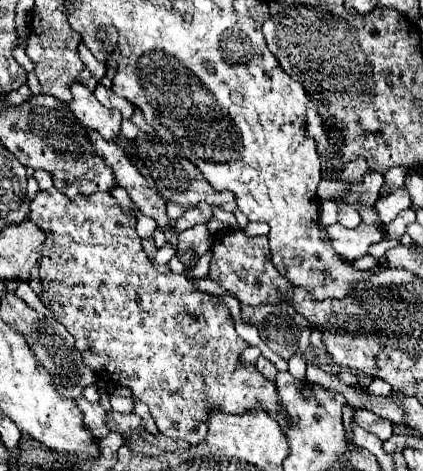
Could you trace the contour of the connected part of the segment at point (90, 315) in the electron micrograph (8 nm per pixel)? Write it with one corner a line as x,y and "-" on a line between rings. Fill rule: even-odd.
57,188
41,190
31,200
29,218
47,234
41,252
43,262
39,266
41,284
45,288
41,302
53,312
55,320
75,336
77,350
83,354
85,364
95,368
99,380
131,388
135,400
149,406
157,428
165,436
185,440
191,446
205,440
205,406
209,402
229,414
265,410
269,414
277,414
277,420
285,426
295,424
279,402
275,382
267,380
255,366
241,366
239,356
241,350
247,348
247,342
237,336
223,300
207,292
199,292
183,274
164,274
155,270
143,252
141,238
135,230
135,218
125,214
109,192
69,200

